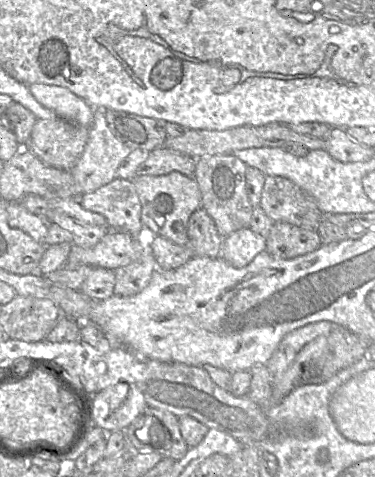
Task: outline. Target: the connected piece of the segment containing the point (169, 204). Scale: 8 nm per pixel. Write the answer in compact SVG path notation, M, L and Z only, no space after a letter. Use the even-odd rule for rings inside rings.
M171 172L161 176L137 176L133 183L141 202L141 221L147 233L162 236L181 246L189 246L188 220L202 204L202 195L195 179Z

